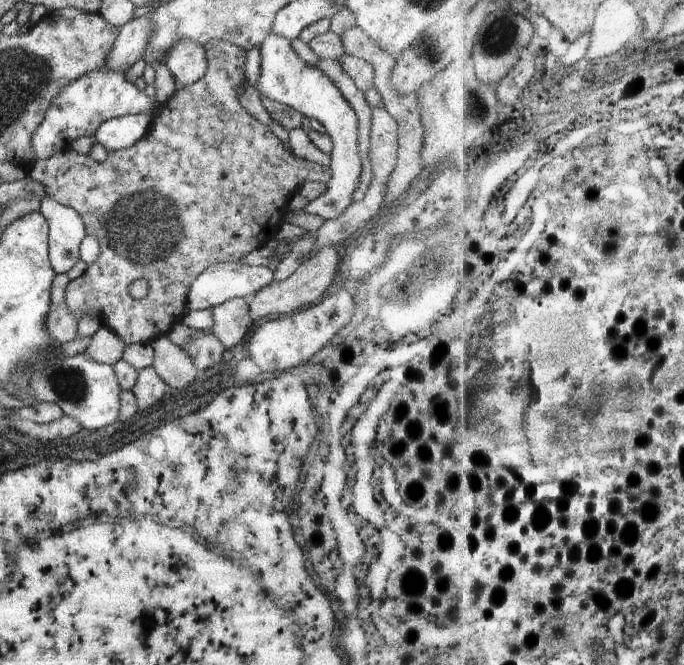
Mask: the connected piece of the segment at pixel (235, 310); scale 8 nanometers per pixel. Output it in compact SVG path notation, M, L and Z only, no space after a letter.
M233 298L211 308L214 326L209 331L223 343L224 348L234 348L248 332L253 320L250 318L248 299Z

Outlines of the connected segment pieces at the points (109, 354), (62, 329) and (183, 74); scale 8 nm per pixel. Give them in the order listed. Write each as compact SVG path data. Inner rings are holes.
M102 324L91 336L90 346L82 354L86 354L98 364L114 366L122 359L122 352L126 350L126 346L127 344L121 338Z
M56 274L52 280L50 312L46 318L46 332L58 343L70 342L76 336L79 320L66 306L65 290L69 283L64 274Z
M178 40L166 54L165 64L176 84L176 89L196 84L206 74L206 50L192 40Z

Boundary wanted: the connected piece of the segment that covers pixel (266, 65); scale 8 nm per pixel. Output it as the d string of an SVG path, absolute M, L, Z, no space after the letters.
M270 33L260 44L260 58L262 58L262 68L256 86L259 94L298 110L306 118L318 120L322 126L325 126L333 144L332 152L329 154L332 178L327 182L325 193L321 194L320 198L309 201L300 210L290 209L287 218L298 214L320 216L322 220L338 218L344 210L348 210L348 206L354 203L352 195L360 186L362 176L362 160L358 154L358 118L354 107L344 100L344 94L340 94L334 82L320 68L304 62L301 55L292 50L291 41L287 38Z

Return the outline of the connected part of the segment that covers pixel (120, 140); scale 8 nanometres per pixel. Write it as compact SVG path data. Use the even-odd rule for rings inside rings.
M140 114L107 120L100 124L100 128L96 131L96 140L112 152L126 150L144 138L152 119L153 115Z

